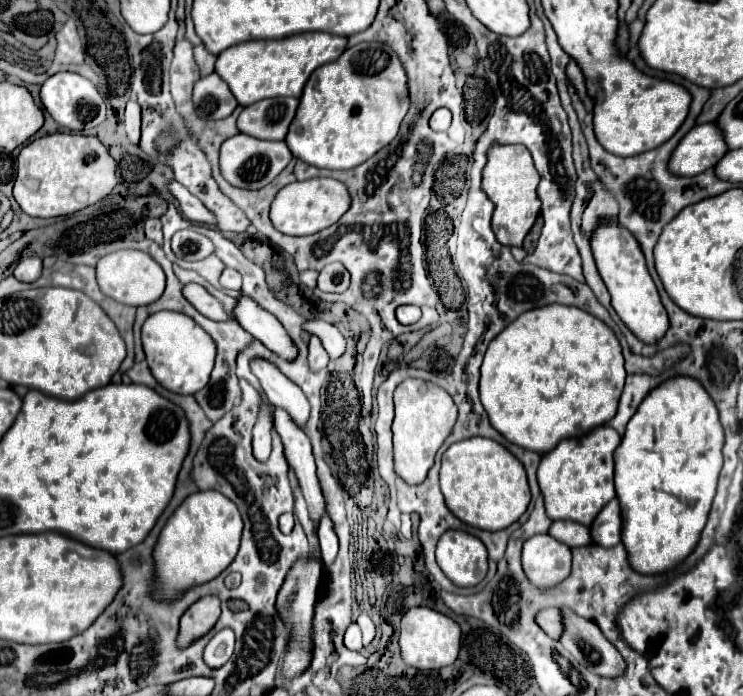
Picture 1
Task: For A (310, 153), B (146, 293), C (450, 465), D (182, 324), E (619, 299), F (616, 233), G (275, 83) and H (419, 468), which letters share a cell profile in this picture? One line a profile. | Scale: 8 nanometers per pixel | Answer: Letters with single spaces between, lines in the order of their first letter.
A
B
C
D
E F
G
H

